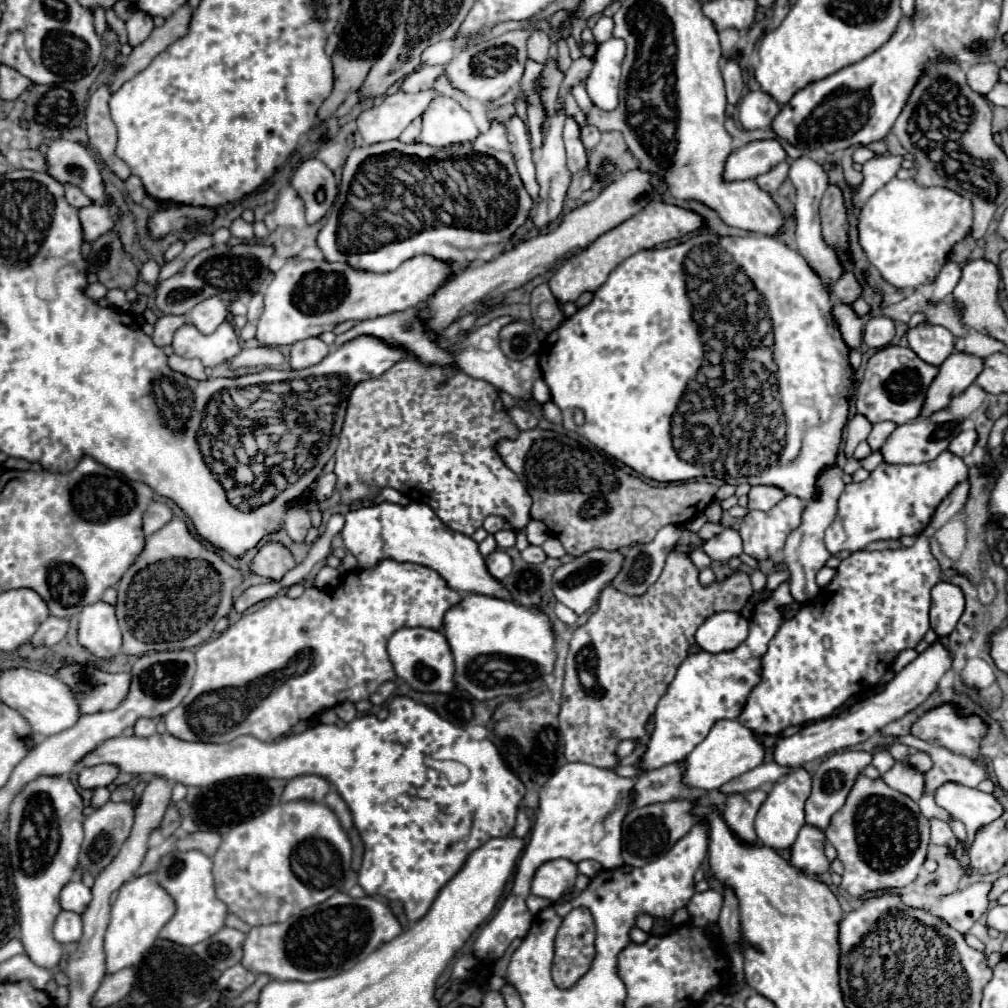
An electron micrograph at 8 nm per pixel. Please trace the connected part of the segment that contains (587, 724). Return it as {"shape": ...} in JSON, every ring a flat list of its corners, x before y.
{"shape":[[671,551,665,561,663,573,647,589,645,595,627,597,625,593,619,593,612,586,604,588,597,611,593,611,589,621,573,633,565,661,559,729,565,739,567,761,579,761,601,769,613,769,619,763,617,747,621,741,633,739,639,741,639,745,645,745,649,739,645,723,655,713,657,701,667,691,667,685,675,677,677,667,689,655,689,647,695,643,693,635,699,629,699,625,719,611,739,613,753,593,749,575,741,571,731,573,723,583,713,583,709,587,703,587,697,577,699,571,691,563,691,559]]}

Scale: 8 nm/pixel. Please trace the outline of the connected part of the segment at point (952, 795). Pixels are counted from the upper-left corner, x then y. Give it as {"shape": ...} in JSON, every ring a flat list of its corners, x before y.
{"shape":[[945,781,935,791,935,803,965,823,969,839,975,835,977,827,995,821,1003,813,1003,807,991,793,983,793,955,781]]}

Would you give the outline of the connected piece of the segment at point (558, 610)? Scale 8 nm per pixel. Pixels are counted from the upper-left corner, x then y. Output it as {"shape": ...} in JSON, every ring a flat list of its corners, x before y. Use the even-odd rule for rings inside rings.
{"shape":[[557,603,557,605,555,605,555,615,557,615,563,623,567,623,567,625,573,625,573,623,577,621,577,615,575,615,571,609,567,609,563,603]]}

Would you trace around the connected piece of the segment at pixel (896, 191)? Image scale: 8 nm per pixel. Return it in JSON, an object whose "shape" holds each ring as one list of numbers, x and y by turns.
{"shape":[[893,177,887,185,877,189,869,201,861,207,857,217,859,245,865,251,869,263,881,273,881,277,895,289,917,289,937,277,943,263,947,261,955,243,959,243,973,225,973,205,959,193,943,187,921,187,913,179,901,181]]}

